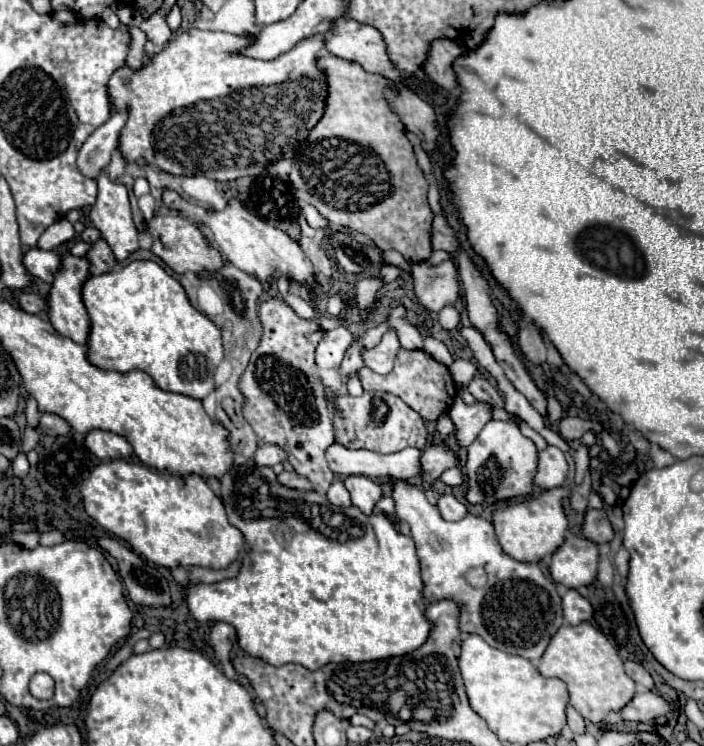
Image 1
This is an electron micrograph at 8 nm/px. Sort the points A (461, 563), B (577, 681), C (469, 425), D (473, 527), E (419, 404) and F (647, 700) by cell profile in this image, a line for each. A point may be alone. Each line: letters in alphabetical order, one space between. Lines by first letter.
A D
B
C
E
F

